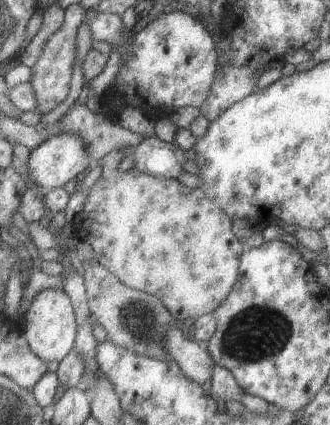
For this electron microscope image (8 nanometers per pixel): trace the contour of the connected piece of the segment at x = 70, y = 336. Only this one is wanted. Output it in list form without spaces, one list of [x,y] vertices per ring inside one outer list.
[[[43,289],[32,301],[23,319],[24,336],[38,357],[47,362],[57,361],[60,363],[75,349],[79,323],[71,295],[68,295],[64,289]]]

